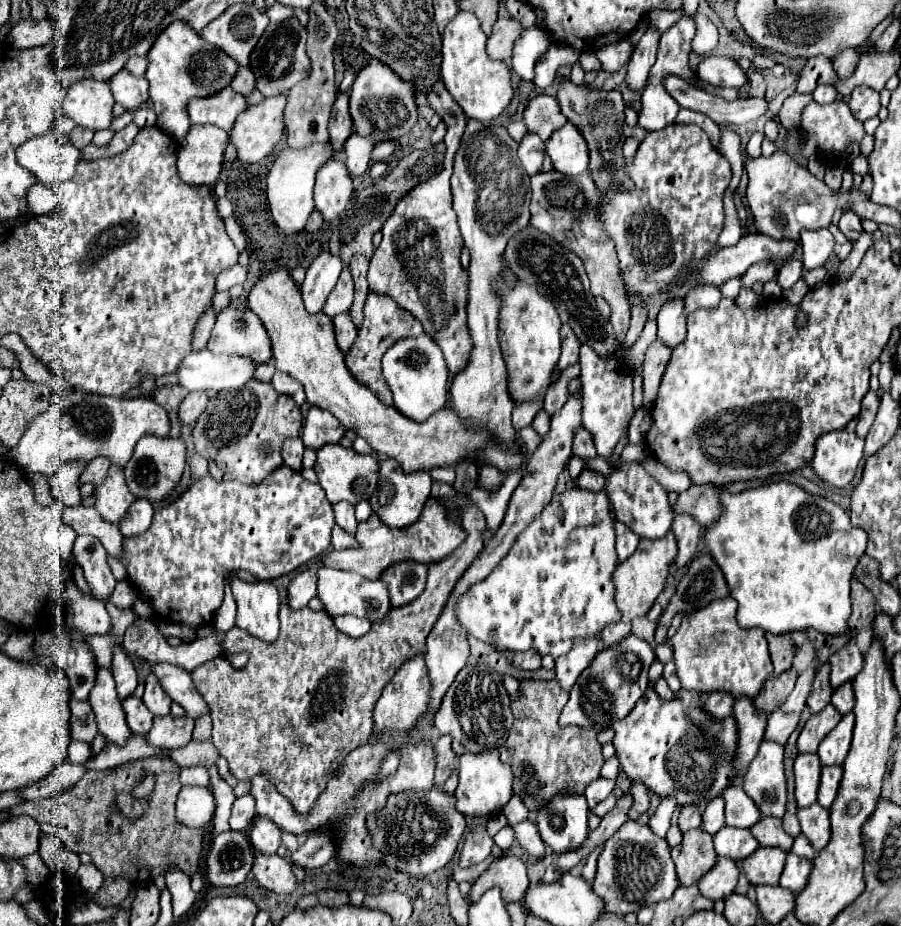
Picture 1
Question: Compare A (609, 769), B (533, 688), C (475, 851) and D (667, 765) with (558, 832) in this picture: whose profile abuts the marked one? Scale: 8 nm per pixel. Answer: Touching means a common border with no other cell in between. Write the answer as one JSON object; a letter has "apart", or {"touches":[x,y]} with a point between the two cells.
{"A":"apart","B":{"touches":[555,797]},"C":"apart","D":"apart"}

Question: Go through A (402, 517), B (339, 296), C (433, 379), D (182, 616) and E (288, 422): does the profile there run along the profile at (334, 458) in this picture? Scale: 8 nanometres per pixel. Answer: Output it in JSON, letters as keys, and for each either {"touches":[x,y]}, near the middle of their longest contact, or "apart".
{"A":{"touches":[376,480]},"B":"apart","C":"apart","D":{"touches":[320,488]},"E":"apart"}

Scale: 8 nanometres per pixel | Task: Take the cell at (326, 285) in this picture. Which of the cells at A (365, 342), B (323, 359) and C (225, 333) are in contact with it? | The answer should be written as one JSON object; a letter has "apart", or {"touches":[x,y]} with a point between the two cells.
{"A":"apart","B":{"touches":[304,304]},"C":"apart"}

